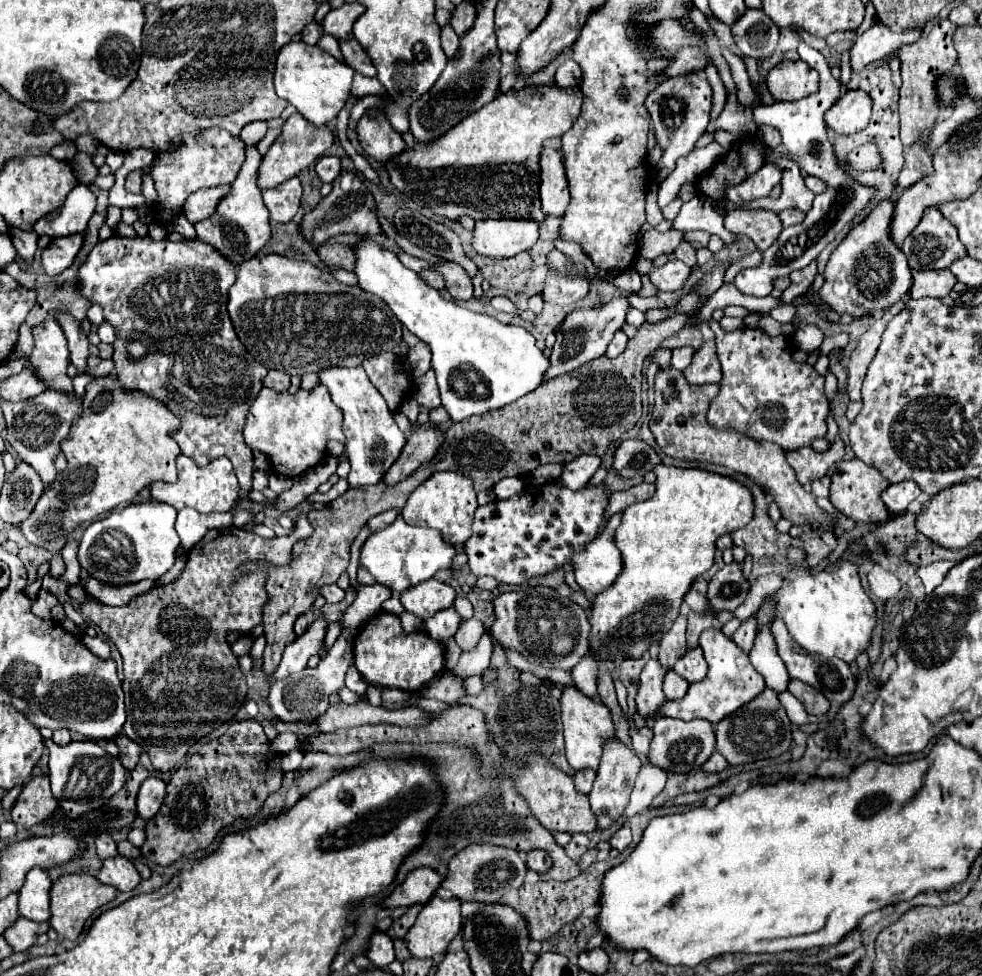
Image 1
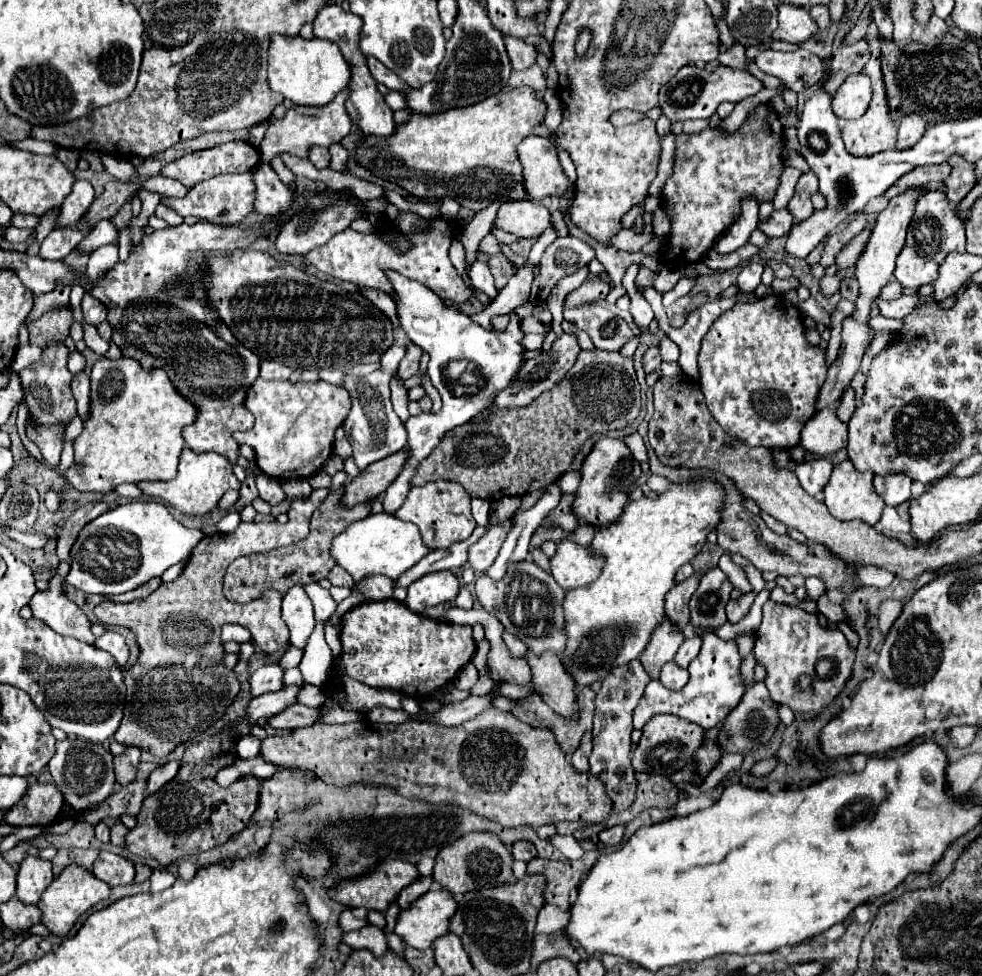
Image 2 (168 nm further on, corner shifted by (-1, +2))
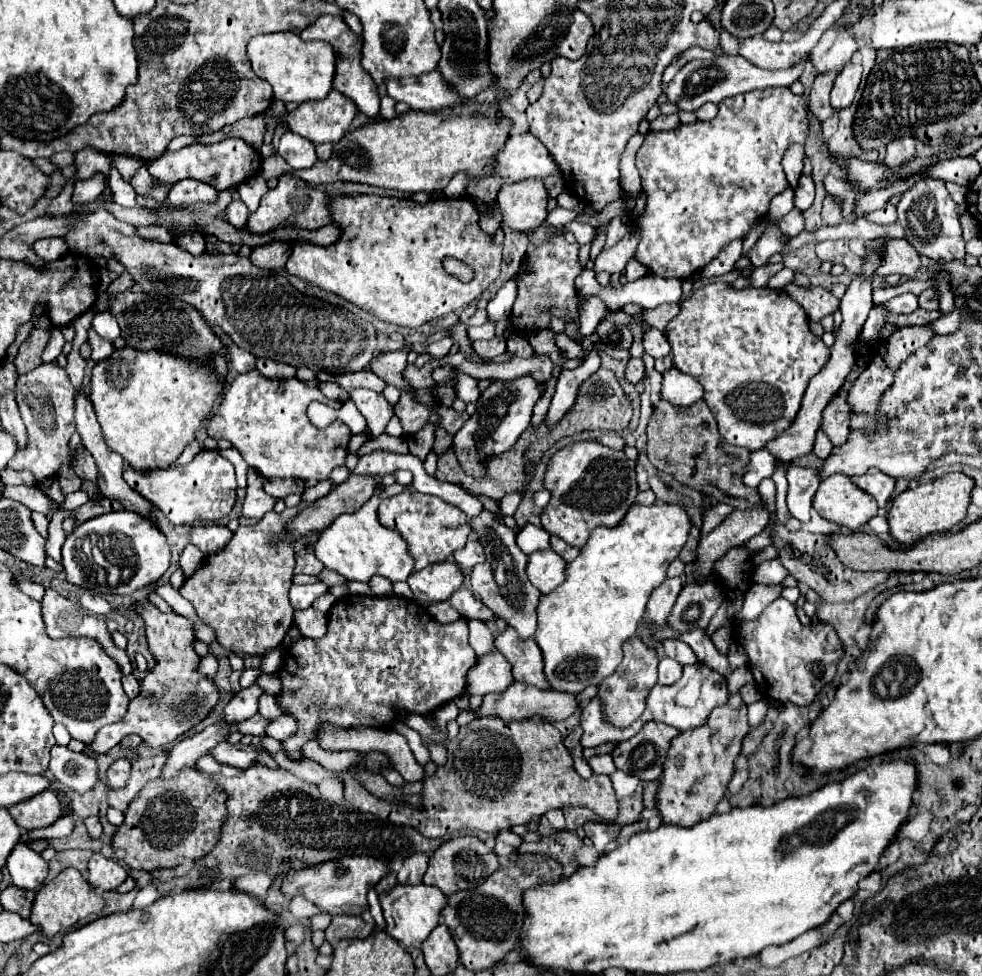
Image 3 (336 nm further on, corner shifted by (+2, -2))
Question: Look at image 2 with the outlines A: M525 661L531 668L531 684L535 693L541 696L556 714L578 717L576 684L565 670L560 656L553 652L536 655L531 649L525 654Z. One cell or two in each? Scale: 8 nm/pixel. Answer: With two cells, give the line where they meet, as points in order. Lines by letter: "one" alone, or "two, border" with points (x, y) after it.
A: one

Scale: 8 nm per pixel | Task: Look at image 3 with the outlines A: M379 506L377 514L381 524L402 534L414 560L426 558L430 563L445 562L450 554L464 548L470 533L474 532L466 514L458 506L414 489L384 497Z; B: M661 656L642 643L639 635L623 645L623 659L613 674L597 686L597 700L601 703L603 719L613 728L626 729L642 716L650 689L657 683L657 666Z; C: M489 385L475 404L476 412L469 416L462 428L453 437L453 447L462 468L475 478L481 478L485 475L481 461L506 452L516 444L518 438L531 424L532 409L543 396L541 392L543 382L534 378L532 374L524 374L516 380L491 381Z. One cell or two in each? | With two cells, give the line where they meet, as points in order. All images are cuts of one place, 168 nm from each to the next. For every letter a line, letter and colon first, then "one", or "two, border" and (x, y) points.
A: one
B: one
C: one

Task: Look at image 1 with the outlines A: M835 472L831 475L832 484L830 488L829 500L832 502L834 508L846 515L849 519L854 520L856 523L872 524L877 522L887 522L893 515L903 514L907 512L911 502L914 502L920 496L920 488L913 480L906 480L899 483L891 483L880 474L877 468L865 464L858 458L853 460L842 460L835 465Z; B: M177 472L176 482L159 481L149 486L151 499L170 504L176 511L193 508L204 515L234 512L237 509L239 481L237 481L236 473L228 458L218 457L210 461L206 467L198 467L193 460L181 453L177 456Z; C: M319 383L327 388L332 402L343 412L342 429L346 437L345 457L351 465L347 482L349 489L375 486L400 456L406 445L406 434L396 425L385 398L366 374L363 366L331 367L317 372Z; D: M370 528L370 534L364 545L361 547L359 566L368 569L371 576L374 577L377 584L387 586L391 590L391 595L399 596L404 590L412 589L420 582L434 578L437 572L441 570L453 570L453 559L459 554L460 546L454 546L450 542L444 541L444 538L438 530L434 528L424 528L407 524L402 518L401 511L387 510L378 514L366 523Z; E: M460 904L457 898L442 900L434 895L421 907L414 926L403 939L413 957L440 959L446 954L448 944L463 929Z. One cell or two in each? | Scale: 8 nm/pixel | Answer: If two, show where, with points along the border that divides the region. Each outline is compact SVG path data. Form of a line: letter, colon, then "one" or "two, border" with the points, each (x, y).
A: two, border (891, 483), (880, 496), (891, 516)
B: one
C: one
D: two, border (400, 515), (389, 525), (378, 529), (371, 535)
E: one

